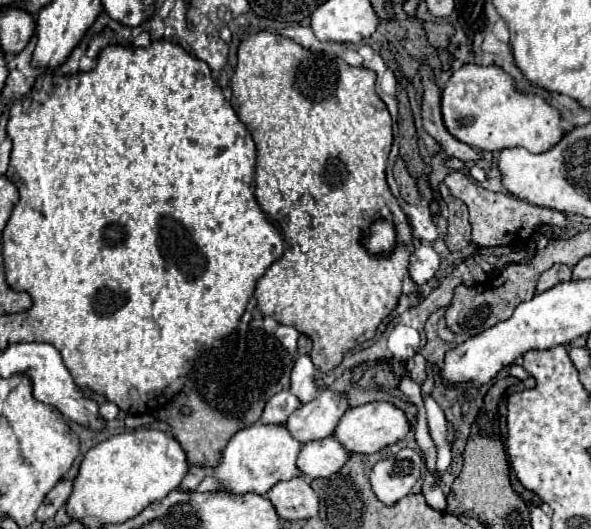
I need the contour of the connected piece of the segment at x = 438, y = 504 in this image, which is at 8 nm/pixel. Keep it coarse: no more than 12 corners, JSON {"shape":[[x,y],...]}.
{"shape":[[424,484],[422,494],[436,510],[446,510],[446,496],[438,486]]}

